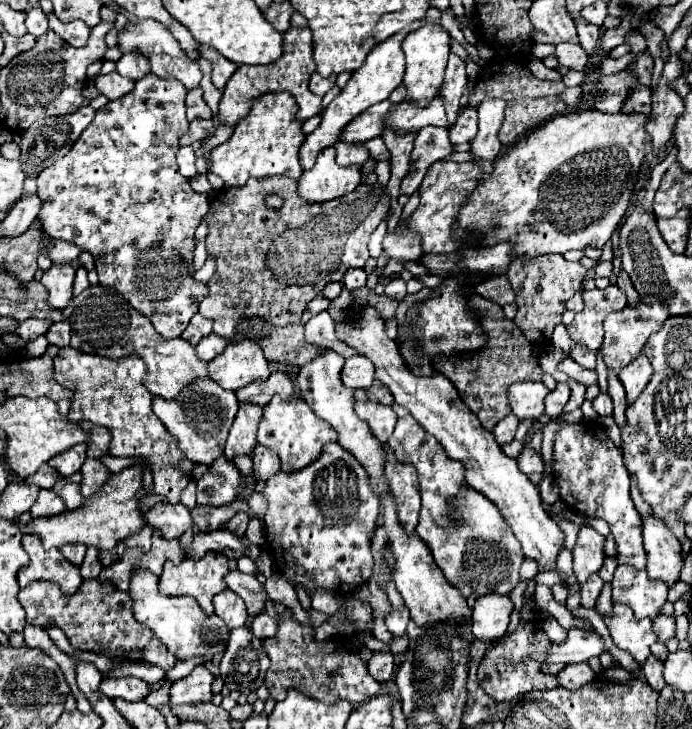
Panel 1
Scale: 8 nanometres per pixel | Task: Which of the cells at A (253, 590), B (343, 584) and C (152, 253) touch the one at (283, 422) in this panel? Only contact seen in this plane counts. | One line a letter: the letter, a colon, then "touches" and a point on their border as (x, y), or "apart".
A: apart
B: touches (309, 463)
C: apart

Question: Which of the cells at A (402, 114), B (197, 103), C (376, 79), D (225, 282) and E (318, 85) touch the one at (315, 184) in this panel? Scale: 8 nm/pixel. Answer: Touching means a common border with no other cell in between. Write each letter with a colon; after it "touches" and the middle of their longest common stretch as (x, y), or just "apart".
A: apart
B: apart
C: touches (316, 157)
D: touches (326, 200)
E: apart

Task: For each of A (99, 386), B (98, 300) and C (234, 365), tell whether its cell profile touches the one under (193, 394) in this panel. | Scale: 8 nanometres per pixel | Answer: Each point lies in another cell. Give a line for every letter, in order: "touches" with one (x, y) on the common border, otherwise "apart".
A: touches (170, 432)
B: touches (181, 391)
C: touches (219, 385)

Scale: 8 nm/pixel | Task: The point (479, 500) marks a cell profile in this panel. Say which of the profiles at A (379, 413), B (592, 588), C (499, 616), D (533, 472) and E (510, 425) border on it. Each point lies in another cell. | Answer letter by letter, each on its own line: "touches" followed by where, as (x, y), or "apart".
A: touches (395, 423)
B: apart
C: touches (493, 593)
D: apart
E: apart

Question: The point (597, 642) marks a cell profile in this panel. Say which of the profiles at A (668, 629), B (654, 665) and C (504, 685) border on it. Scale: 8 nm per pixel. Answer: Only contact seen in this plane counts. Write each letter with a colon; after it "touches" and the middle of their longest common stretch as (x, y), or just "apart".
A: apart
B: apart
C: touches (539, 651)

